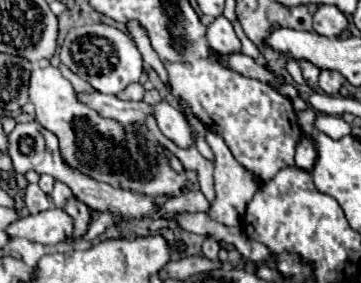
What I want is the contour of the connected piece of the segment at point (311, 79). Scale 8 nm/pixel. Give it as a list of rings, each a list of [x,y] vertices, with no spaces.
[[[306,60],[300,62],[300,68],[302,68],[302,76],[304,76],[306,84],[308,84],[310,88],[316,88],[316,86],[318,86],[318,74],[320,74],[320,70],[318,70],[314,64],[306,62]]]

